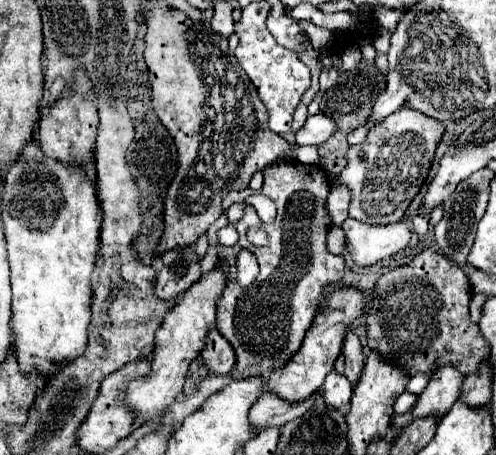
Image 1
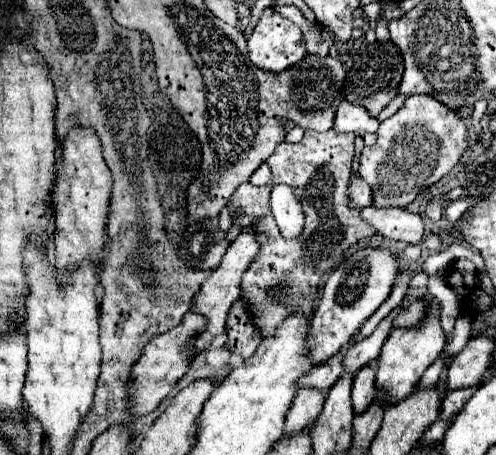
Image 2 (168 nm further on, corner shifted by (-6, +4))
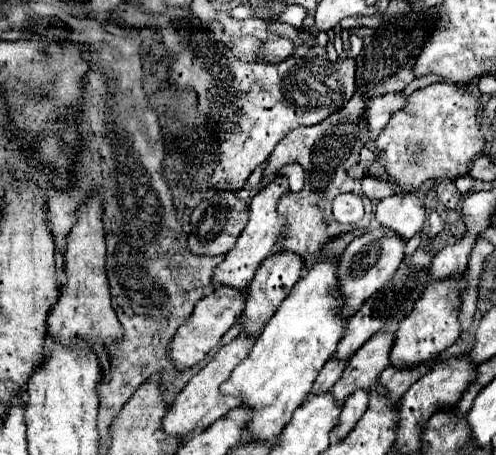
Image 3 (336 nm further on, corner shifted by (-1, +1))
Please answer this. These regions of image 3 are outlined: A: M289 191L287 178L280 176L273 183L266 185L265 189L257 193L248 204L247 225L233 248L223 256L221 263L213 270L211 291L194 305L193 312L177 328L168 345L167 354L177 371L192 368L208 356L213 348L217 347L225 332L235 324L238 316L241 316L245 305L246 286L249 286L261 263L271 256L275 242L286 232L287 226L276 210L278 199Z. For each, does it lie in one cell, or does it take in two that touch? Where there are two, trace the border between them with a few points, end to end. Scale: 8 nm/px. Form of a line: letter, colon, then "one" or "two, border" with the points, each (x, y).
A: two, border (212, 286), (223, 284), (244, 289)

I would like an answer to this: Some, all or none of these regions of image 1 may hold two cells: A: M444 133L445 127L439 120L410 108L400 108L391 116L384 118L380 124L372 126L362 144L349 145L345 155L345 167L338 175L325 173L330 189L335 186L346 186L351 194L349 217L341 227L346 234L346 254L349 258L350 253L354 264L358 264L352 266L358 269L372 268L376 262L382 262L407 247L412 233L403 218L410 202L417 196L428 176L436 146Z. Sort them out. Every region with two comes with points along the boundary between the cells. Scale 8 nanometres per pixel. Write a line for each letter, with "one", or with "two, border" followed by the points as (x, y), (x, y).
A: two, border (348, 217), (369, 225), (385, 225), (402, 221)

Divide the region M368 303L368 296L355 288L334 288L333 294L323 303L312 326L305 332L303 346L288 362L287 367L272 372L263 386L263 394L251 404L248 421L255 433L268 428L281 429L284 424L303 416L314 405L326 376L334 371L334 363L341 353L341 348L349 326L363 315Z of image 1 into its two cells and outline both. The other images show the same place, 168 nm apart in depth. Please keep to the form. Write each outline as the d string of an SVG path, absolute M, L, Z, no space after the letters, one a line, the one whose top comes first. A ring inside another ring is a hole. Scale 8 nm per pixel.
M334 288L333 294L323 303L312 326L305 332L303 346L288 362L287 367L272 372L263 386L263 393L279 396L285 403L304 403L304 400L318 396L326 376L334 371L334 363L341 353L341 348L349 326L363 315L368 303L368 296L355 288Z
M263 393L248 413L248 421L255 433L268 428L281 429L284 424L303 416L314 405L316 396L312 396L304 403L285 403L279 396Z

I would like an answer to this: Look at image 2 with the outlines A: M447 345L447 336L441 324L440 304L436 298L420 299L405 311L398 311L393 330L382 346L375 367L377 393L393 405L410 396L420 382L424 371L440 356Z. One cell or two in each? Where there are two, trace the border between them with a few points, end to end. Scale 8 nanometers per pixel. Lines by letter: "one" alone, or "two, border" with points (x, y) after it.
A: two, border (427, 299), (425, 314), (418, 323), (411, 326), (397, 326), (393, 328)

